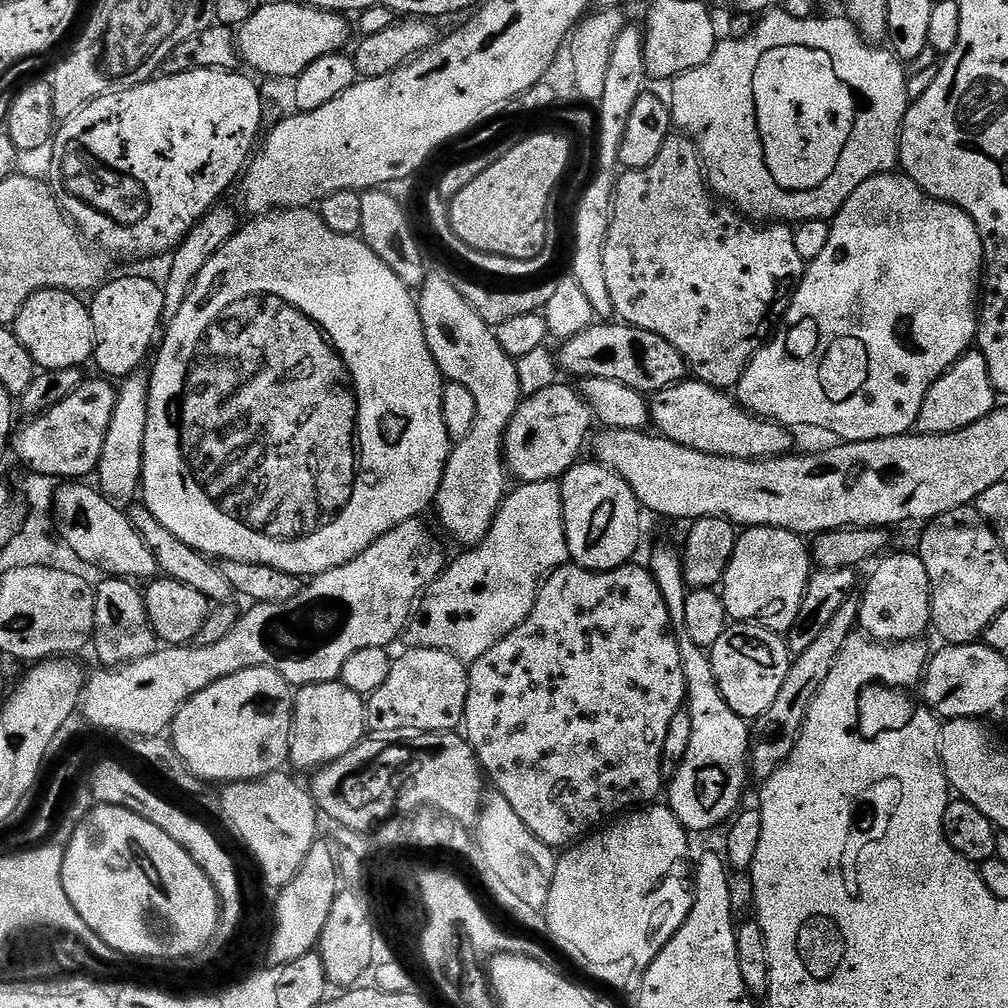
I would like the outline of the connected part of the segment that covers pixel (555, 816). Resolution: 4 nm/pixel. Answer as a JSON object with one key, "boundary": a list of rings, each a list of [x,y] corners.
{"boundary":[[[629,562],[623,568],[609,572],[591,572],[589,568],[565,566],[557,568],[540,586],[536,595],[534,610],[506,638],[502,638],[486,654],[471,661],[468,668],[468,697],[464,707],[462,732],[467,744],[472,748],[479,767],[496,783],[495,791],[514,806],[514,814],[526,822],[526,826],[543,844],[567,845],[583,837],[591,824],[596,824],[608,812],[611,804],[632,804],[635,800],[652,802],[656,795],[661,795],[660,764],[664,760],[666,730],[670,722],[686,704],[686,685],[683,666],[680,662],[679,646],[669,627],[666,602],[655,585],[649,569],[639,568],[636,562]]]}

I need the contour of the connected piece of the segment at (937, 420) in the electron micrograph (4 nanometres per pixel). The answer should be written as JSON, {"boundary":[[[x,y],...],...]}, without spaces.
{"boundary":[[[969,350],[936,379],[934,386],[930,386],[922,402],[918,424],[924,430],[965,428],[980,417],[987,416],[993,408],[997,407],[997,404],[998,393],[996,387],[992,385],[984,353],[979,350]]]}

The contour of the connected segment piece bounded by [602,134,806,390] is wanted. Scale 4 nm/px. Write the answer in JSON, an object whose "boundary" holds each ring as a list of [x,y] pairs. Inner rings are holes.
{"boundary":[[[683,134],[669,135],[662,150],[658,150],[658,158],[654,158],[654,162],[650,162],[650,166],[634,168],[623,174],[625,176],[621,180],[619,177],[614,184],[612,221],[602,254],[602,267],[606,274],[606,290],[610,290],[613,313],[623,323],[633,328],[640,328],[643,332],[653,332],[662,337],[674,351],[682,354],[685,365],[690,369],[691,375],[695,379],[708,384],[711,388],[735,389],[746,366],[752,361],[752,355],[759,352],[769,339],[770,333],[773,331],[772,316],[779,317],[785,311],[792,293],[800,285],[800,279],[803,278],[806,271],[806,262],[799,256],[795,246],[793,229],[784,222],[768,222],[761,226],[759,223],[745,218],[737,209],[731,206],[722,206],[721,201],[706,187],[706,176],[702,171],[701,161],[698,159],[695,140]]]}

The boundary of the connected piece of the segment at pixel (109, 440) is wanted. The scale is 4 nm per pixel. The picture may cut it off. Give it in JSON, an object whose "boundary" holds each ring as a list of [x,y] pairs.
{"boundary":[[[137,370],[119,381],[116,405],[110,418],[110,430],[106,430],[106,442],[102,446],[100,465],[95,475],[100,476],[99,491],[109,500],[121,502],[137,495],[144,475],[144,439],[146,438],[146,418],[148,417],[147,371]]]}

